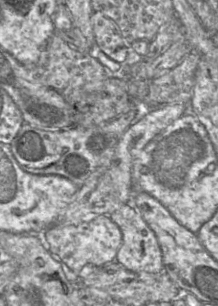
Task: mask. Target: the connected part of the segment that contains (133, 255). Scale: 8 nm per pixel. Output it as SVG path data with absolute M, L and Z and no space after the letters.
M132 203L122 205L108 216L122 234L115 261L132 272L156 274L163 271L156 236Z

